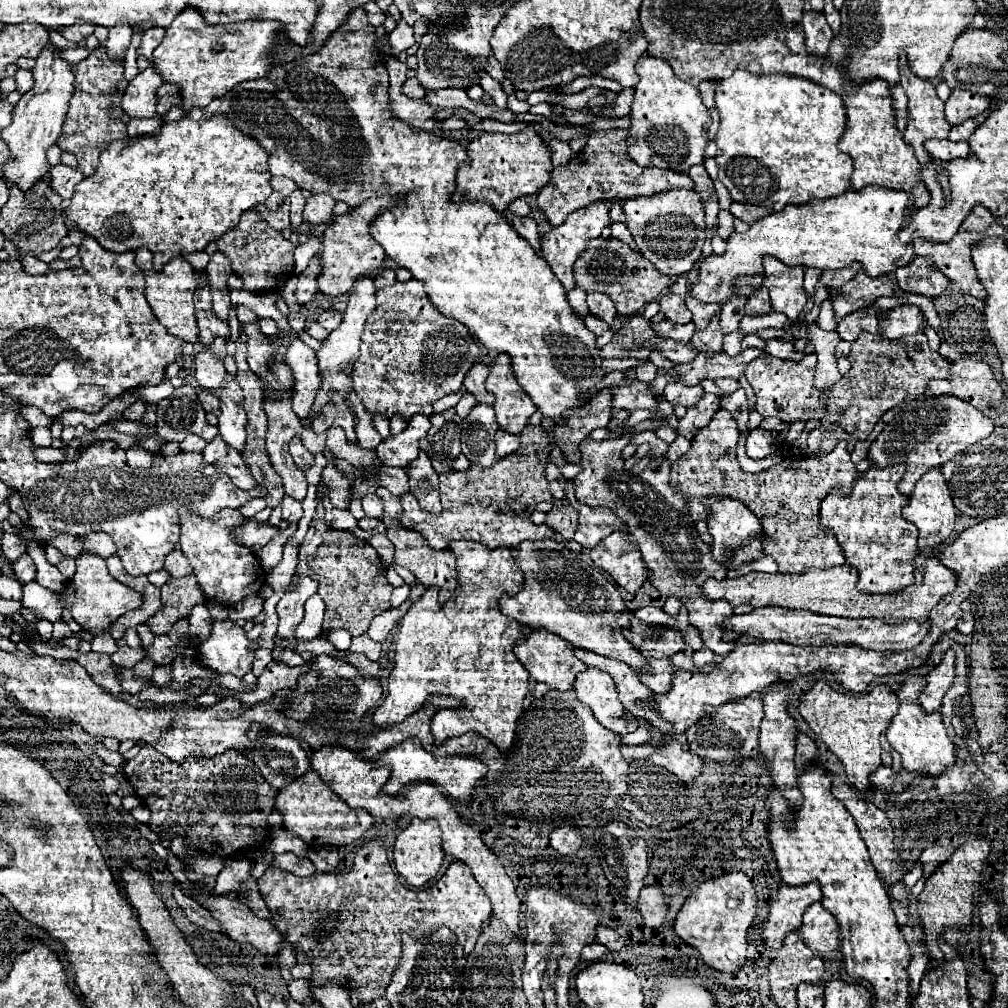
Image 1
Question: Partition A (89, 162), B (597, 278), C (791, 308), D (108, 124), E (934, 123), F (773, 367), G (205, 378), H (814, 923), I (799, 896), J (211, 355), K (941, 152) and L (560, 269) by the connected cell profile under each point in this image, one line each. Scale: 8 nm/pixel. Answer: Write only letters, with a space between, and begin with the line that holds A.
A D
B
C
E
F
G J
H
I
K
L

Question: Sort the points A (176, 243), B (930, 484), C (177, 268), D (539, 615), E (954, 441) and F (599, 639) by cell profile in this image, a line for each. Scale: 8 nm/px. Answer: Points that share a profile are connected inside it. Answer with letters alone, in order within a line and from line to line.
A
B
C
D F
E

